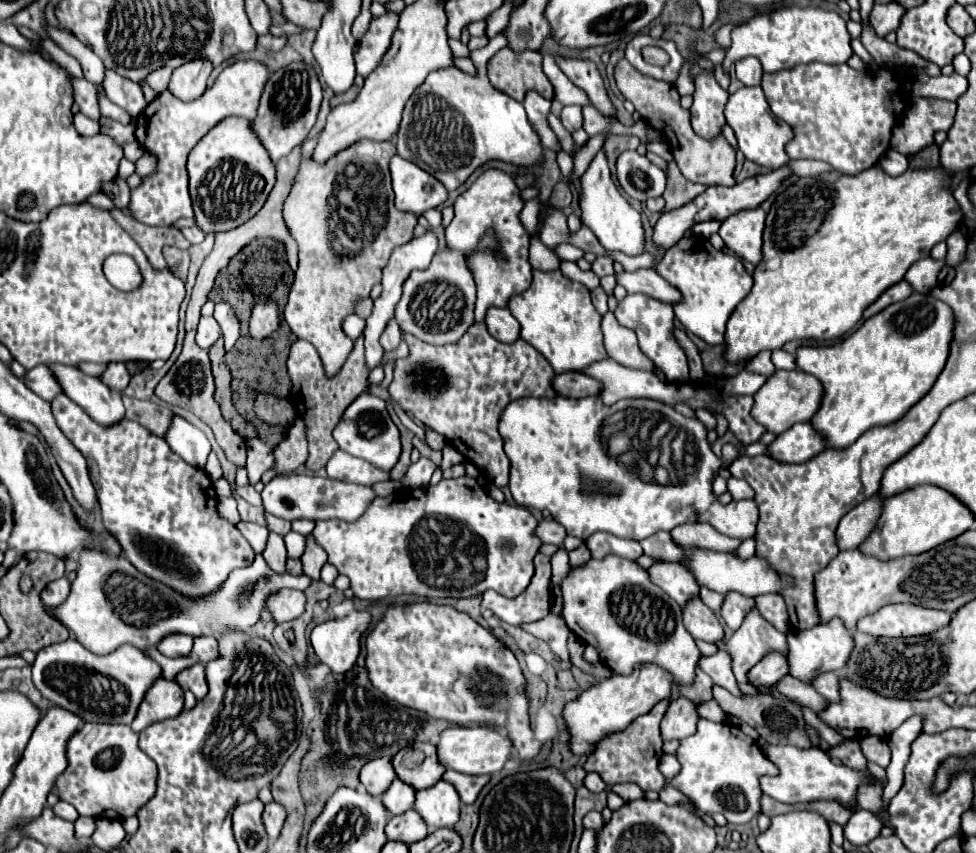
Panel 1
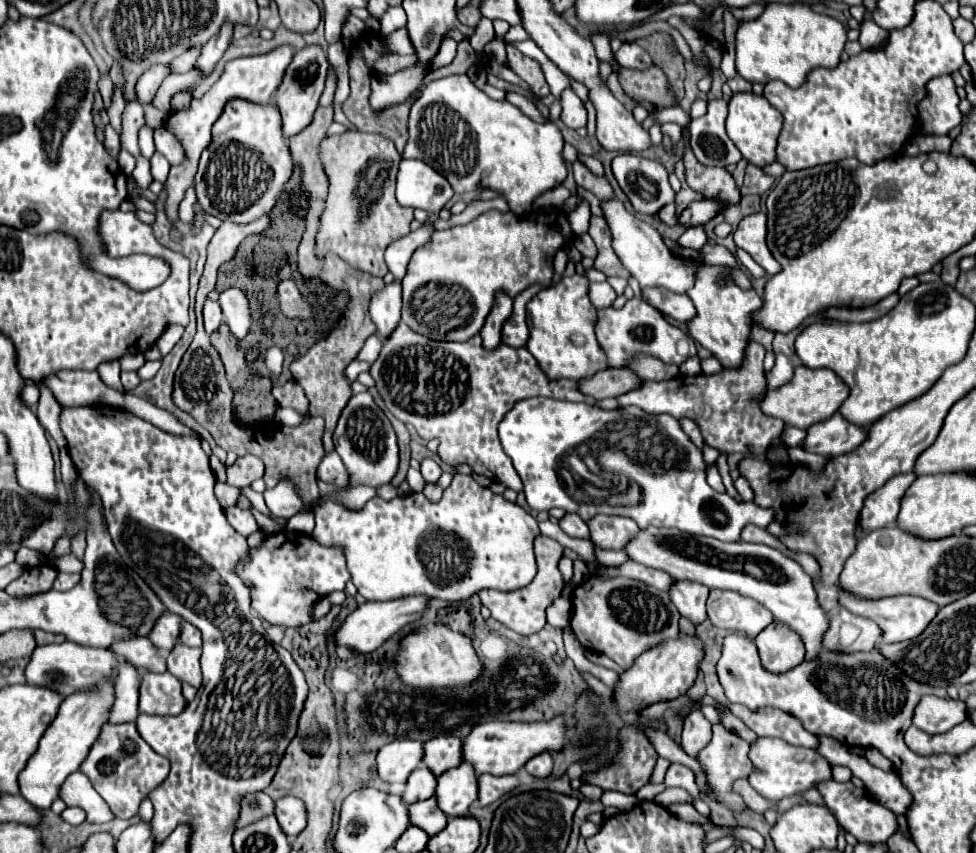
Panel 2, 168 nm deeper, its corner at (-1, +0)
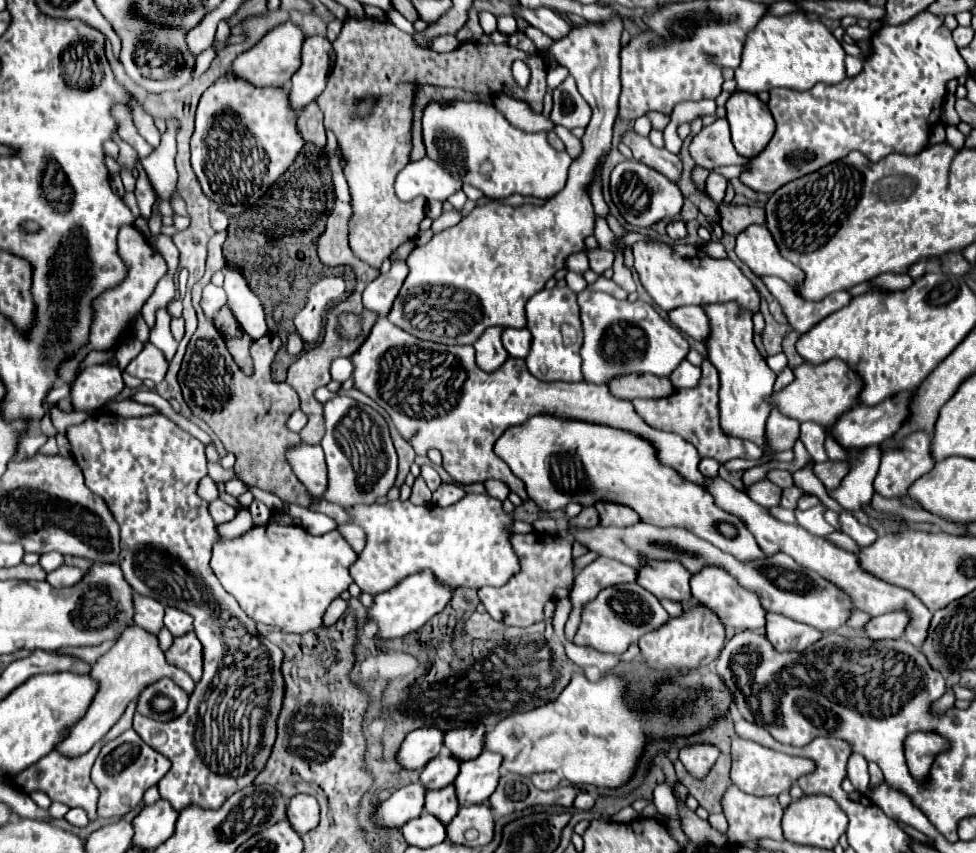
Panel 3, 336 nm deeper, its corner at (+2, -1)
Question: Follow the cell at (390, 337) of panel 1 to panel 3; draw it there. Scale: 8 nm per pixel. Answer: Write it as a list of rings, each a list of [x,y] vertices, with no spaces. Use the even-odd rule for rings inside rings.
[[[406,258],[394,260],[388,274],[380,274],[376,280],[372,280],[366,286],[366,290],[362,294],[364,306],[372,312],[378,312],[380,316],[386,316],[386,312],[390,312],[392,302],[398,296],[406,276],[408,276]]]

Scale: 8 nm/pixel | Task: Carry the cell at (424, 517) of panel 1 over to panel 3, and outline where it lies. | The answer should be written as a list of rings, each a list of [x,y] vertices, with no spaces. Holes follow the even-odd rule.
[[[466,494],[460,502],[440,508],[440,506],[416,506],[412,502],[386,502],[386,504],[370,504],[362,508],[348,508],[352,518],[358,526],[366,532],[366,548],[358,554],[358,560],[350,568],[354,582],[360,586],[362,592],[372,596],[394,588],[402,578],[430,568],[438,580],[450,584],[452,588],[482,588],[482,586],[502,586],[514,572],[518,572],[518,558],[508,542],[506,528],[512,524],[508,514],[502,510],[502,502],[486,496],[486,494]]]

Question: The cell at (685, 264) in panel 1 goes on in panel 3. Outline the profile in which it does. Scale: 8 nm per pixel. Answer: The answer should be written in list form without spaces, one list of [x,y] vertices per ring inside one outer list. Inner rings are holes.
[[[726,304],[726,308],[706,308],[706,314],[710,316],[710,324],[714,324],[714,332],[710,334],[710,340],[706,340],[706,346],[708,358],[720,374],[720,428],[732,438],[750,440],[766,450],[766,420],[772,410],[768,398],[772,394],[776,374],[768,368],[752,342],[752,318],[742,316],[734,304]]]

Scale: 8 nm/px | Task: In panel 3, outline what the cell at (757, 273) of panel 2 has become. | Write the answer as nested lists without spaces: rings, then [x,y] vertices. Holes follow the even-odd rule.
[[[764,276],[761,277],[761,280],[768,286],[772,296],[780,302],[782,312],[788,318],[788,324],[792,324],[792,328],[798,334],[808,332],[822,318],[844,308],[852,298],[848,292],[834,292],[834,294],[822,298],[820,302],[808,302],[808,300],[802,300],[802,296],[798,296],[796,292],[792,292],[792,286],[780,278]]]

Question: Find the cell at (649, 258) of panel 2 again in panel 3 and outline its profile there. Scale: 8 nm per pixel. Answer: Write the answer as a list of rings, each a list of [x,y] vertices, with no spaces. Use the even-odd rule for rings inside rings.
[[[638,242],[632,248],[636,258],[634,268],[640,276],[640,282],[664,312],[690,304],[704,306],[704,304],[724,304],[724,302],[736,302],[740,310],[746,310],[750,314],[758,312],[760,304],[758,292],[730,258],[722,260],[712,258],[704,252],[704,248],[690,244],[676,244],[676,254],[674,246],[664,242],[648,242],[648,244]]]

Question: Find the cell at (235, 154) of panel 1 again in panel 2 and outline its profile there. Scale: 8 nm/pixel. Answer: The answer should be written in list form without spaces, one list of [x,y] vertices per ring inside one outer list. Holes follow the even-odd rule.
[[[233,99],[213,125],[213,139],[201,153],[195,175],[197,201],[213,217],[245,225],[275,207],[291,173],[293,159],[281,135],[281,115],[277,115],[277,109],[273,105]]]

